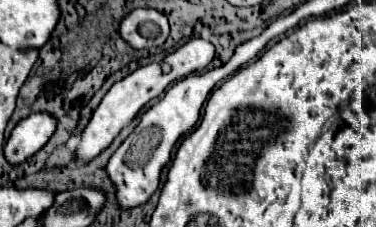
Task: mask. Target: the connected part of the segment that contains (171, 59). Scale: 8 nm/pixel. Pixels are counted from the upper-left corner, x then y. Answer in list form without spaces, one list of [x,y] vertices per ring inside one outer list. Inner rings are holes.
[[[191,39],[189,43],[185,43],[183,47],[179,47],[177,51],[169,53],[161,63],[149,63],[145,67],[135,69],[131,75],[127,75],[125,79],[117,81],[107,95],[103,97],[103,101],[99,103],[99,107],[93,111],[93,117],[89,121],[89,125],[85,127],[83,135],[81,135],[81,143],[77,145],[77,163],[85,163],[93,157],[97,157],[101,151],[105,151],[111,141],[119,135],[119,131],[129,125],[133,121],[133,117],[151,101],[157,99],[171,83],[195,73],[195,71],[203,71],[215,57],[215,47],[211,41],[205,39]]]

